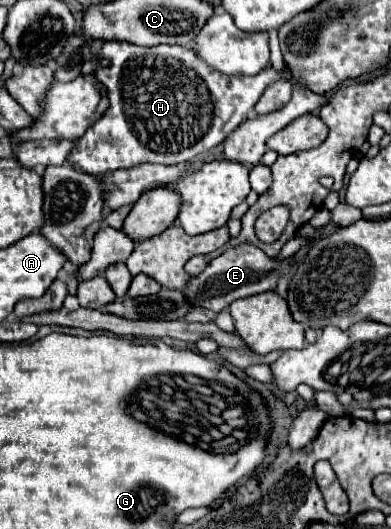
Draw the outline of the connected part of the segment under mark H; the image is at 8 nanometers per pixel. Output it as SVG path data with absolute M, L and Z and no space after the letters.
M111 40L103 44L97 60L101 64L93 76L107 90L109 108L75 142L67 160L91 176L105 176L143 162L173 166L193 160L245 122L269 82L281 78L275 68L265 68L257 76L227 76L205 64L191 48L169 44L143 48Z

